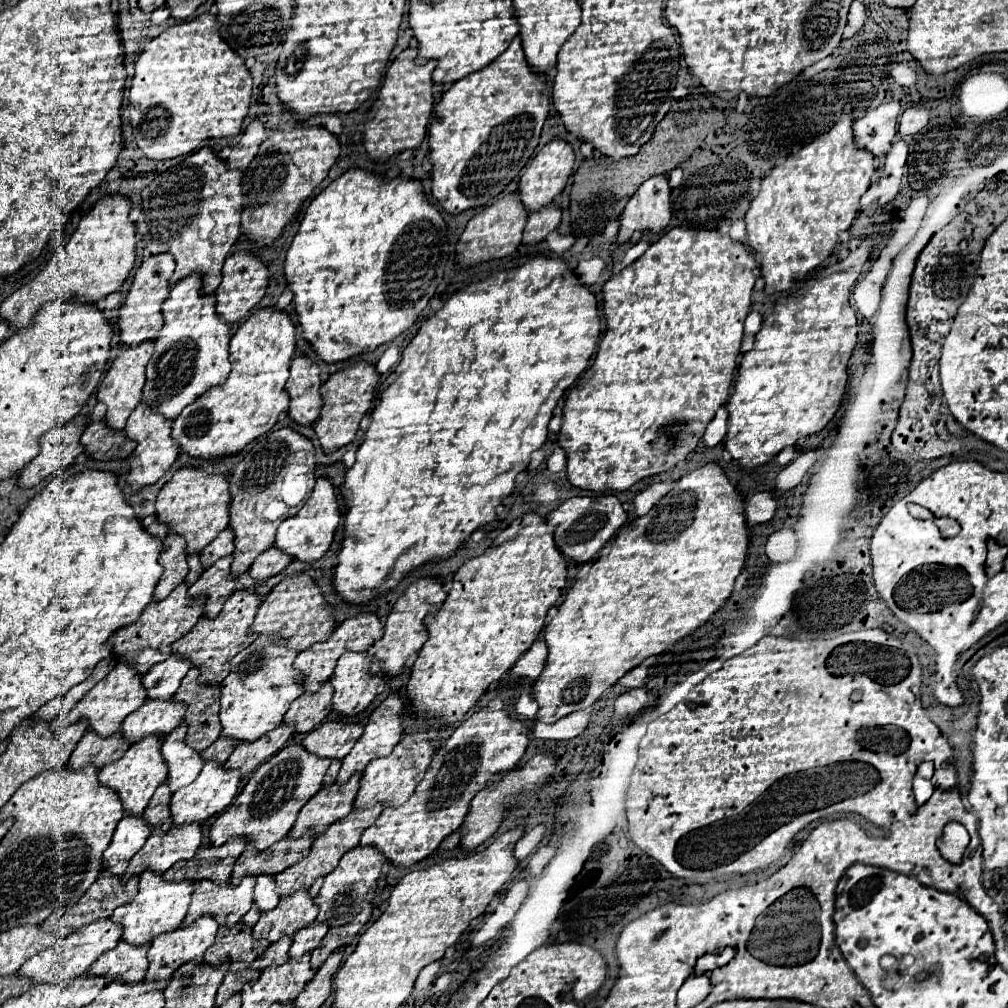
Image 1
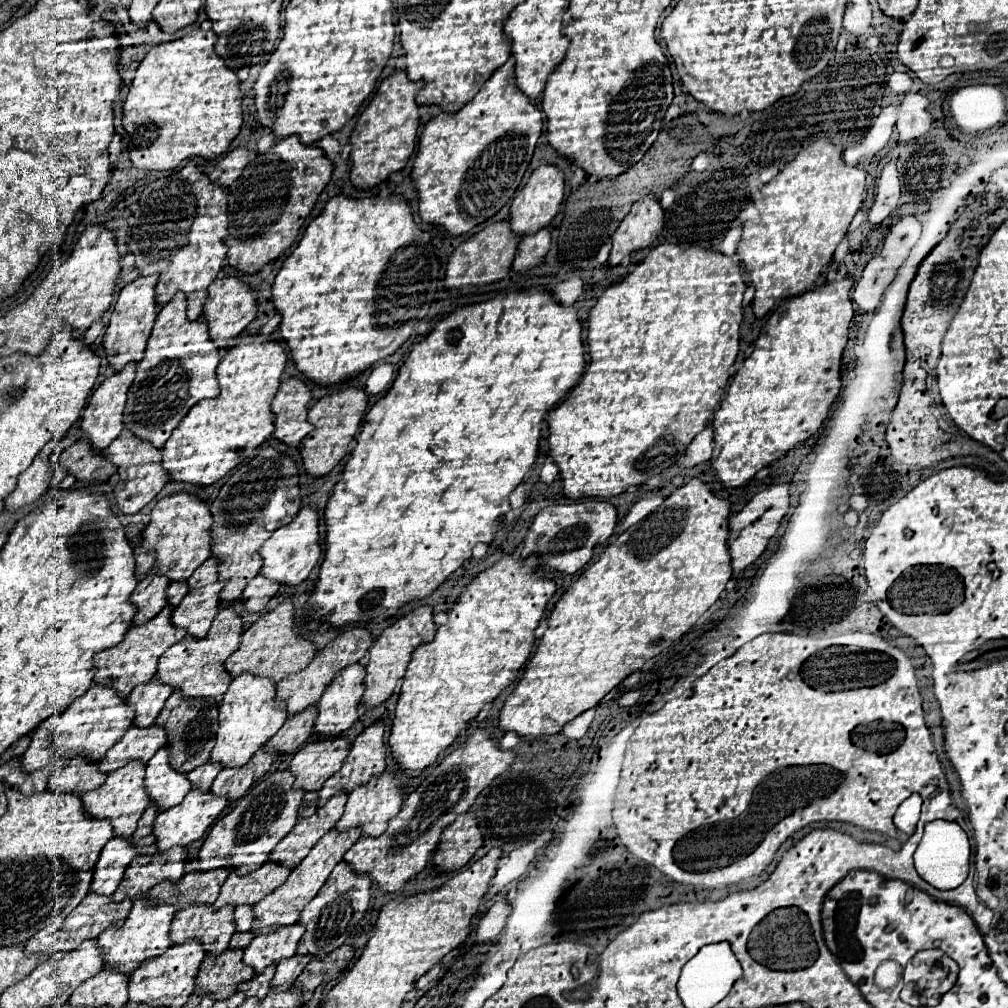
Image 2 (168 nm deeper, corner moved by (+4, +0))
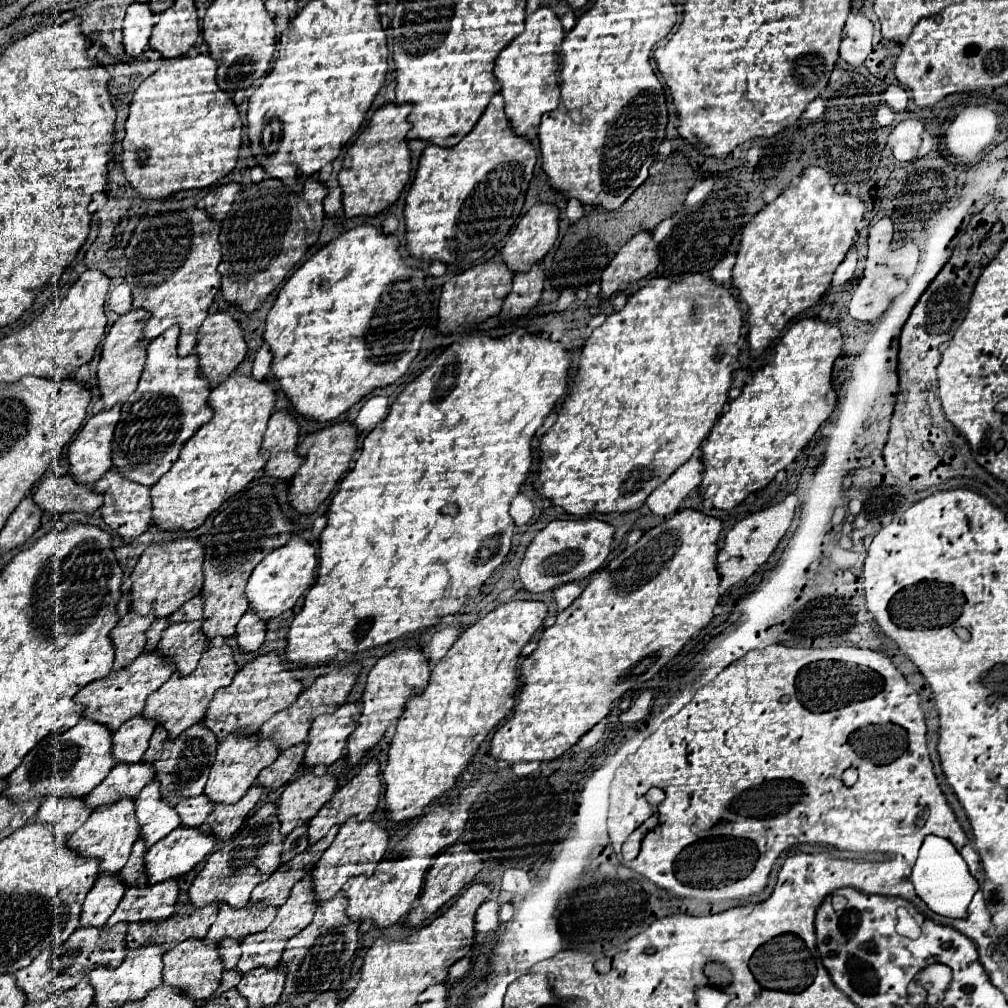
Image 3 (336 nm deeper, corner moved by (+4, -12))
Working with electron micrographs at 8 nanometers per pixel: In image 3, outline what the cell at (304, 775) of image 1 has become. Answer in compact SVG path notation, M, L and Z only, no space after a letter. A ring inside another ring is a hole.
M264 804L228 842L224 842L222 850L208 856L206 866L188 888L192 906L202 908L206 904L228 904L232 908L244 908L250 900L252 890L278 870L282 842L284 838L280 838L276 804Z

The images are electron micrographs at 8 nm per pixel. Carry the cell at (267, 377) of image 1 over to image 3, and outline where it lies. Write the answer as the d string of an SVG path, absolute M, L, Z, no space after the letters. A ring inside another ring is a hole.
M230 374L226 382L212 388L208 396L208 406L214 410L212 420L184 444L170 472L150 488L152 522L158 530L188 532L198 528L214 510L254 480L256 472L266 464L264 454L260 454L260 442L274 412L274 400L270 384L266 380L258 382L252 376Z

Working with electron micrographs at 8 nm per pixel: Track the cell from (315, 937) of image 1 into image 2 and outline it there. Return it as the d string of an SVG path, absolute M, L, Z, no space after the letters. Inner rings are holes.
M294 954L292 958L284 958L278 962L276 968L276 976L272 980L272 988L288 988L304 970L304 966L310 962L310 956L302 956L302 954Z

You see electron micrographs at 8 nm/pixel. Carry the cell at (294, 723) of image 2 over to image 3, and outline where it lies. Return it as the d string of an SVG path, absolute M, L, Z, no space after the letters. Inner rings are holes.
M306 742L280 752L276 762L260 772L260 778L256 780L258 786L270 790L278 790L280 786L286 786L292 780L292 776L298 772L304 760L304 752L306 752Z

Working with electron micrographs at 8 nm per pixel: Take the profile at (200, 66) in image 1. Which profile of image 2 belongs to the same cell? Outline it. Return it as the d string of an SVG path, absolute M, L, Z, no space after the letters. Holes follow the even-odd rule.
M194 30L174 42L152 46L152 50L140 62L136 76L130 84L128 98L124 102L124 130L130 136L130 160L142 170L172 170L184 160L194 156L216 158L224 154L230 142L238 136L242 126L242 92L240 80L232 68L216 54L214 30Z

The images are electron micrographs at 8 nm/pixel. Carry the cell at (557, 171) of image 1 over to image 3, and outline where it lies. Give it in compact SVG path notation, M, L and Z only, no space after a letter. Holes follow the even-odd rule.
M534 204L508 234L502 260L512 272L526 272L548 254L558 238L558 208Z

